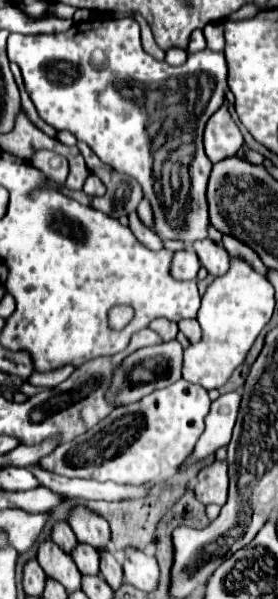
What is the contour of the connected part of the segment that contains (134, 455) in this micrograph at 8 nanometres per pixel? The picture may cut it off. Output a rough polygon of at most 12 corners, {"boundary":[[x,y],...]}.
{"boundary":[[181,379],[39,465],[143,485],[177,471],[211,399]]}

